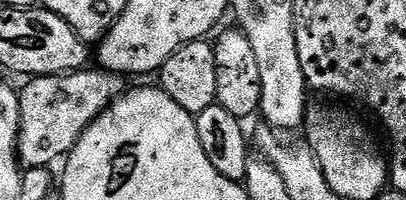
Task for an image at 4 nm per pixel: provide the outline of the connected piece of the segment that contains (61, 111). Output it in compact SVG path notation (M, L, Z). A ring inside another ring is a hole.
M87 67L84 69L77 69L75 73L61 73L60 75L48 75L47 77L31 77L25 82L26 86L21 86L20 96L22 98L22 133L18 136L18 156L21 164L26 169L32 167L50 167L53 166L53 161L61 162L71 151L74 149L74 145L84 135L84 131L88 126L100 116L102 112L108 108L114 98L125 93L128 85L125 80L117 73L107 73L105 69L101 67Z

